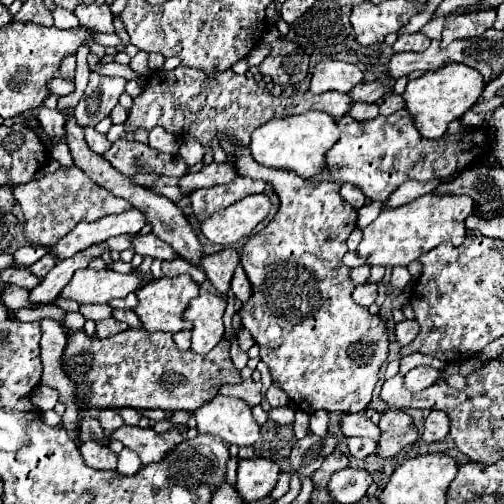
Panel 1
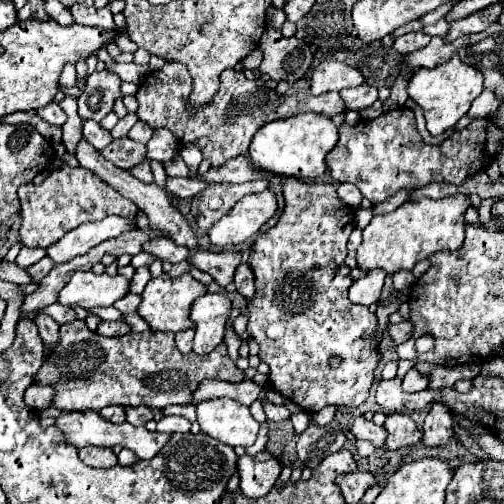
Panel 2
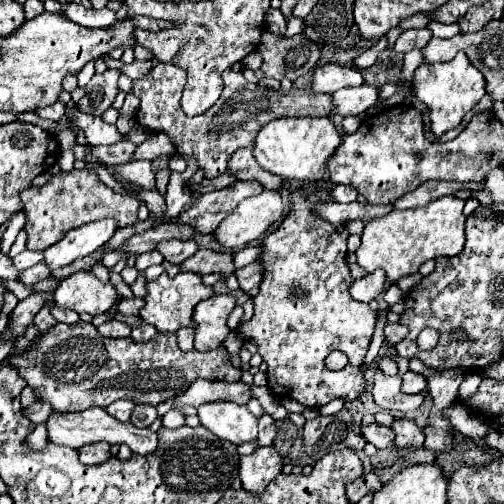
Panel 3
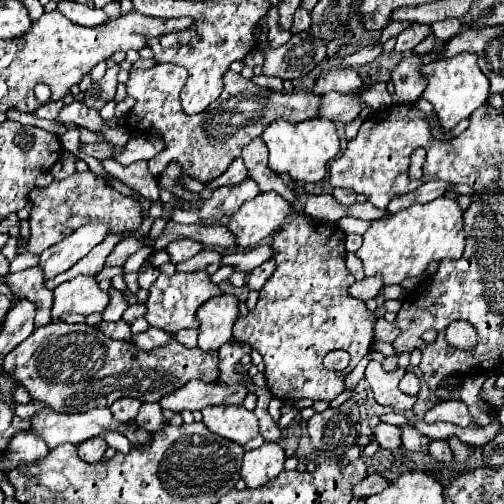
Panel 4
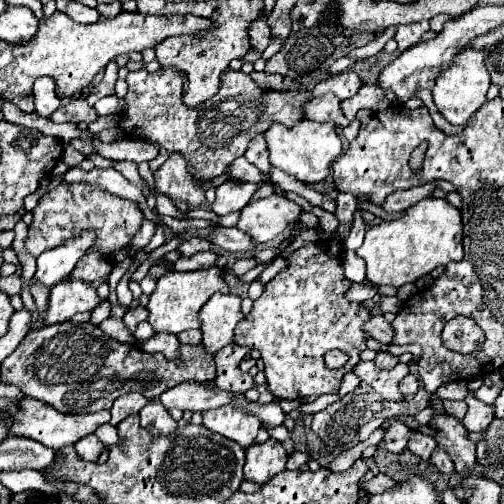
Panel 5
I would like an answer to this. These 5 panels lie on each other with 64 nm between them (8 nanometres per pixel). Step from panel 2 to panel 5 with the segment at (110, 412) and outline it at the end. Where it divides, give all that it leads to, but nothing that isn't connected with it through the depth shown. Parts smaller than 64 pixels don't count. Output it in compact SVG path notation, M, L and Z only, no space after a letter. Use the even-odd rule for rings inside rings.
M126 392L120 398L114 400L112 406L112 420L110 424L116 426L120 420L124 420L130 414L138 414L150 400L142 392Z

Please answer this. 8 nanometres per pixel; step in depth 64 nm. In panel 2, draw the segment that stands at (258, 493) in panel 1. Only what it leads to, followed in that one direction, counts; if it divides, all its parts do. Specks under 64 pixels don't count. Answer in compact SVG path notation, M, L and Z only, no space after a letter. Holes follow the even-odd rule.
M262 450L256 456L240 456L238 458L238 476L240 476L240 492L248 498L260 498L270 492L274 482L282 472L282 464L276 456Z

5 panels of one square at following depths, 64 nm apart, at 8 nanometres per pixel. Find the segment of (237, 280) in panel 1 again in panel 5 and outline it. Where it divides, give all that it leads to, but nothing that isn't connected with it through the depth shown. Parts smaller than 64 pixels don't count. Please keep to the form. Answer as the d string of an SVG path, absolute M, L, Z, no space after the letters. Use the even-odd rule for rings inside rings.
M278 256L278 258L276 258L276 260L274 260L274 262L272 262L272 264L270 264L270 266L268 266L268 268L266 268L262 274L260 274L260 280L266 284L266 282L270 282L270 280L272 280L276 274L284 272L286 268L288 268L288 260Z

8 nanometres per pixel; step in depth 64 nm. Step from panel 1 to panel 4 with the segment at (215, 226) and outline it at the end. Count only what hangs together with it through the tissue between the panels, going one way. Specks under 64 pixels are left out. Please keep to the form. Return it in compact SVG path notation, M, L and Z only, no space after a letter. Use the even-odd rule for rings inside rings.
M260 192L256 198L242 204L242 208L232 216L228 228L238 236L242 248L254 248L264 238L270 238L280 230L292 206L276 192Z

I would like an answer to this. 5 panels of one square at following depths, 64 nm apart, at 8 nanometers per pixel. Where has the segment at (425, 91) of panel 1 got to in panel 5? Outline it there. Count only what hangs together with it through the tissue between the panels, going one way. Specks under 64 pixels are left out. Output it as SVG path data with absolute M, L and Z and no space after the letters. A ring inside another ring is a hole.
M466 48L450 68L442 70L436 76L436 84L432 88L434 104L450 124L466 124L472 118L472 114L486 102L488 86L490 86L490 74L484 64L484 52L476 48Z

